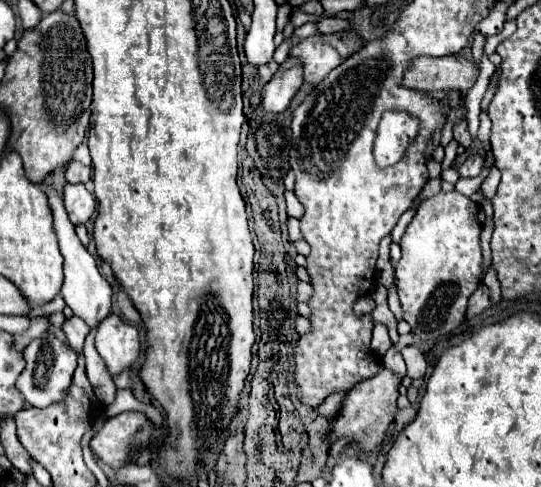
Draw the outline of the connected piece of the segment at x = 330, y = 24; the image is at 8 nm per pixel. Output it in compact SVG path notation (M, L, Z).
M322 18L317 21L317 27L321 34L331 34L350 30L348 20L338 18Z

